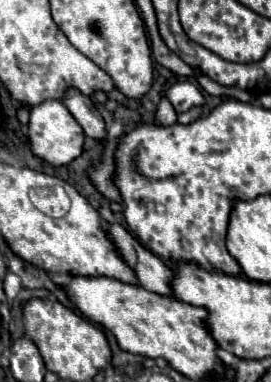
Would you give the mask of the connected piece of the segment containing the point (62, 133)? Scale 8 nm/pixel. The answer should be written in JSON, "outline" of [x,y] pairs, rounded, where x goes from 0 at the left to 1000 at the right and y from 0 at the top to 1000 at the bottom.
{"outline":[[[207,259],[155,264],[148,275],[125,275],[111,285],[103,359],[111,359],[118,401],[133,411],[148,411],[155,421],[199,432],[199,437],[251,432],[258,421],[273,421],[303,401],[303,380],[310,380],[310,343],[303,343],[303,332],[288,332],[288,322],[258,301],[258,291],[244,291],[244,280],[221,264],[207,264]]]}

